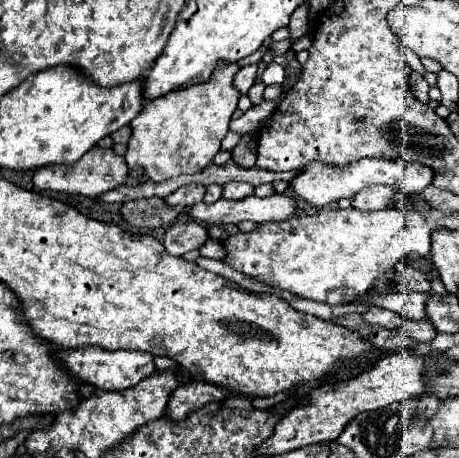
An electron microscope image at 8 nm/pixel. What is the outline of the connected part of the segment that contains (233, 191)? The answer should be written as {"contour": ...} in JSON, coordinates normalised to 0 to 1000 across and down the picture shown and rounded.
{"contour":[[[503,395],[503,400],[495,400],[495,404],[486,408],[486,430],[490,430],[490,434],[534,434],[534,430],[542,430],[542,426],[556,426],[551,413],[556,413],[556,408],[542,404],[542,400]]]}

